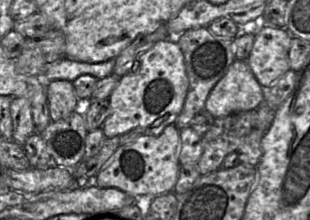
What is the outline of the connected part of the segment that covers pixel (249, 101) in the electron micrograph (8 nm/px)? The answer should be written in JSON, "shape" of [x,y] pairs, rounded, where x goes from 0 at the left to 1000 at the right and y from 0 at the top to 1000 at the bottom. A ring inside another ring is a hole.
{"shape":[[[758,273],[681,409],[661,500],[690,536],[826,495],[855,441],[794,273]]]}

